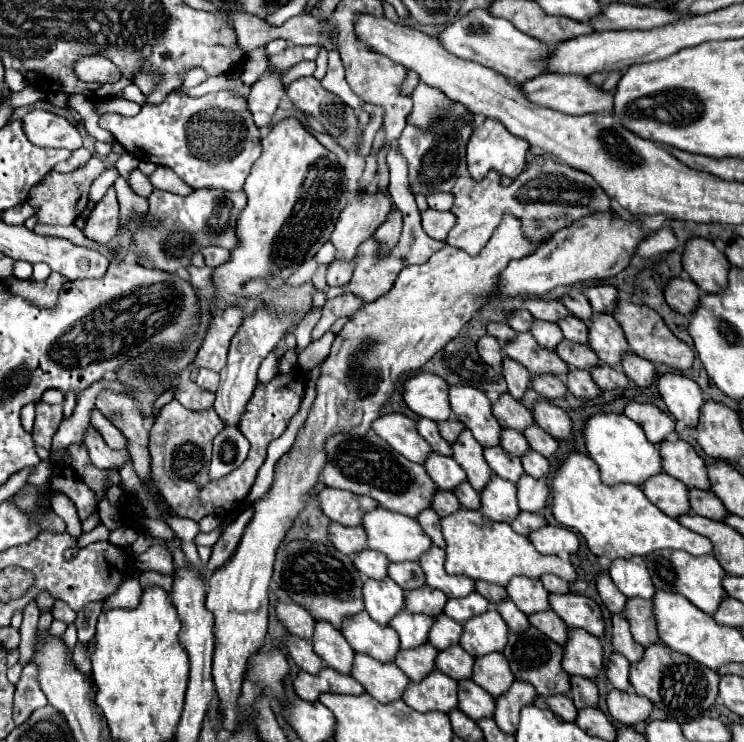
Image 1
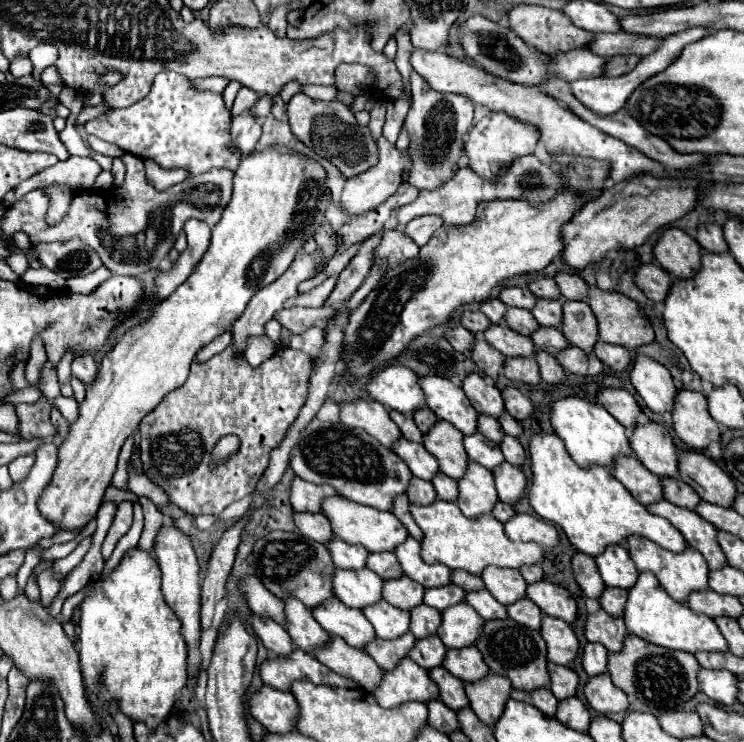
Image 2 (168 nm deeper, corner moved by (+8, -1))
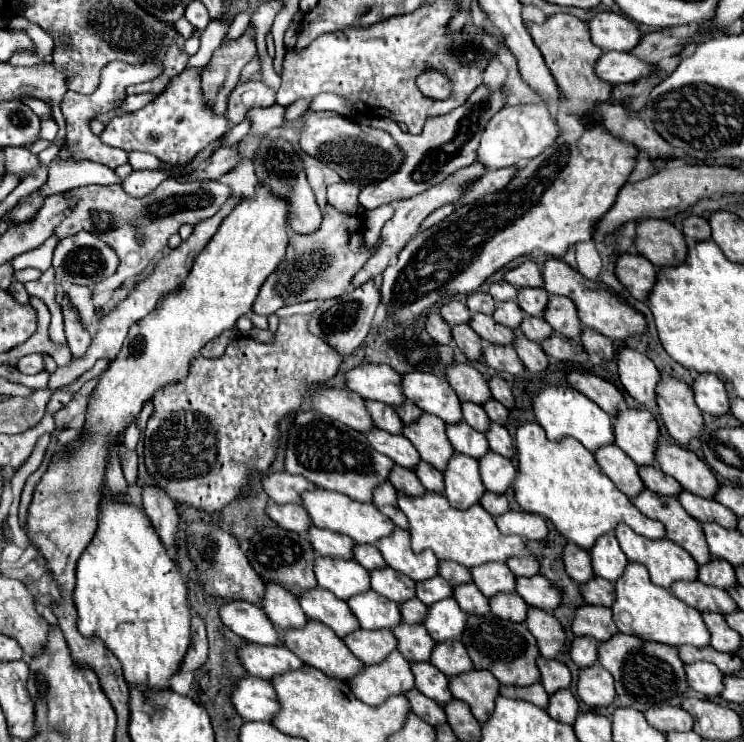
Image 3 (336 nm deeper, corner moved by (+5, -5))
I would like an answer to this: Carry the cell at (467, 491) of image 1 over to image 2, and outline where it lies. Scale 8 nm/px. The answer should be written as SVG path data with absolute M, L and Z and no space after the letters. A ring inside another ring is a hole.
M438 473L432 479L432 485L434 485L436 493L438 493L438 499L442 499L442 501L456 501L456 497L458 497L458 483L452 477L448 477L444 473Z

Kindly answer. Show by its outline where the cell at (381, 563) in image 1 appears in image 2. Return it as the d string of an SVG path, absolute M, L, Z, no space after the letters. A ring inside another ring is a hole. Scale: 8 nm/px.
M332 539L328 543L328 549L332 553L332 559L336 563L336 567L340 569L350 569L350 571L360 571L366 569L366 559L368 559L368 551L360 545L348 545L340 539Z

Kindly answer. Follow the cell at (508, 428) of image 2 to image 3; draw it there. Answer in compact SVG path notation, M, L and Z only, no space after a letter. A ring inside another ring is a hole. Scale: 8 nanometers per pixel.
M489 399L487 403L483 403L483 409L485 409L485 413L489 415L489 419L491 419L491 421L499 421L501 425L505 425L509 411L507 411L507 407L503 407L499 401Z

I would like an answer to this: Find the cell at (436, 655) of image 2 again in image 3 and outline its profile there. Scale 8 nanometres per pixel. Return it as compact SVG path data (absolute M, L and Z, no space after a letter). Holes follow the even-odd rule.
M401 621L397 627L391 629L391 633L397 639L397 651L407 659L407 661L429 661L433 641L429 633L423 629L421 623L409 625Z

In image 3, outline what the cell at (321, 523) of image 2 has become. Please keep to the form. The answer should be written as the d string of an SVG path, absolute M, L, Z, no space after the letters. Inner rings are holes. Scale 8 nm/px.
M271 503L271 505L267 505L265 513L279 527L291 529L295 533L303 533L305 535L307 533L307 525L311 525L311 519L307 517L307 511L301 505L293 505L293 503L277 505L277 503Z

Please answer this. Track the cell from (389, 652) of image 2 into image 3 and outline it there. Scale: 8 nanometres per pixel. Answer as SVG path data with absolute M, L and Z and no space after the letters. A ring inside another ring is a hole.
M355 629L347 637L343 637L343 643L349 647L349 651L361 659L363 663L379 663L395 649L395 637L389 629Z

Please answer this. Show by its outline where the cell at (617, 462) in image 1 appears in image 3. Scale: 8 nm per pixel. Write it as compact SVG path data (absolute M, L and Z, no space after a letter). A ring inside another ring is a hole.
M549 385L549 387L541 389L537 395L533 395L531 401L533 401L535 419L545 429L547 439L557 441L559 437L575 437L591 453L595 453L595 449L599 449L603 445L613 443L611 415L603 413L603 409L599 409L599 405L595 405L583 393L579 393L579 391L571 389L571 387Z

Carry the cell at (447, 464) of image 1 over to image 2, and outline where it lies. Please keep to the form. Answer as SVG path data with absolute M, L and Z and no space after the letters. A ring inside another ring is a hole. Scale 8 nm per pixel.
M398 441L394 447L394 453L410 467L412 475L424 481L432 481L440 473L440 465L436 463L436 457L432 457L430 451L424 449L422 443L410 443L410 441Z

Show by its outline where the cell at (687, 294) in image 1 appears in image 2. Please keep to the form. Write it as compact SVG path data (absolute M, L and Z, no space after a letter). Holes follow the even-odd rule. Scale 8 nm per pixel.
M650 263L650 265L642 265L638 269L636 285L646 293L646 297L650 301L664 303L664 299L668 297L668 289L672 287L672 279L662 267Z

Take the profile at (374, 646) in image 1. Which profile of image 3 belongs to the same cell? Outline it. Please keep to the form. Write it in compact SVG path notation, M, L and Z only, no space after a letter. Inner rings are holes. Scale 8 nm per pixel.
M319 585L299 595L299 605L309 619L317 619L325 623L339 637L345 637L347 633L359 627L355 615L347 609L347 603L337 599L331 591L321 589Z

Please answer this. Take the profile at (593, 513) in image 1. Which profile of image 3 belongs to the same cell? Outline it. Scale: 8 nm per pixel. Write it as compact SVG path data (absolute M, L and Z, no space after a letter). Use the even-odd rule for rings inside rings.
M523 423L515 433L515 449L515 501L523 511L549 519L565 539L573 541L581 549L595 545L597 537L613 531L617 523L627 523L637 535L649 539L663 537L663 525L635 509L635 505L629 503L629 497L619 493L619 489L615 489L609 477L599 469L593 453L579 445L575 439L563 437L559 441L549 441L537 423Z

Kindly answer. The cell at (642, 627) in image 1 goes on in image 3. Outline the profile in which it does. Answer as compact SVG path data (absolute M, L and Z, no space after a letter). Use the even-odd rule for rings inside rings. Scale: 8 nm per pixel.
M593 577L591 581L583 583L581 595L583 595L585 603L591 603L591 605L611 607L611 601L615 601L613 583L609 583L607 579L601 579L601 577Z

